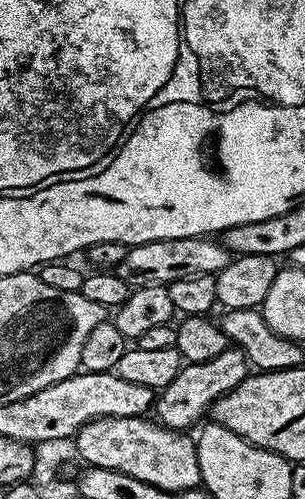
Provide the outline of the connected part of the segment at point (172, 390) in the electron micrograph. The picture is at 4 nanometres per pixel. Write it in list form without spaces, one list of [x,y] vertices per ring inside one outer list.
[[[231,346],[223,350],[216,358],[211,358],[211,362],[202,364],[185,364],[179,374],[166,388],[160,389],[159,395],[155,400],[156,419],[164,424],[166,428],[174,430],[189,430],[189,427],[200,418],[201,415],[208,413],[223,394],[227,394],[239,382],[243,382],[245,377],[250,375],[251,365],[241,353],[241,349]]]

